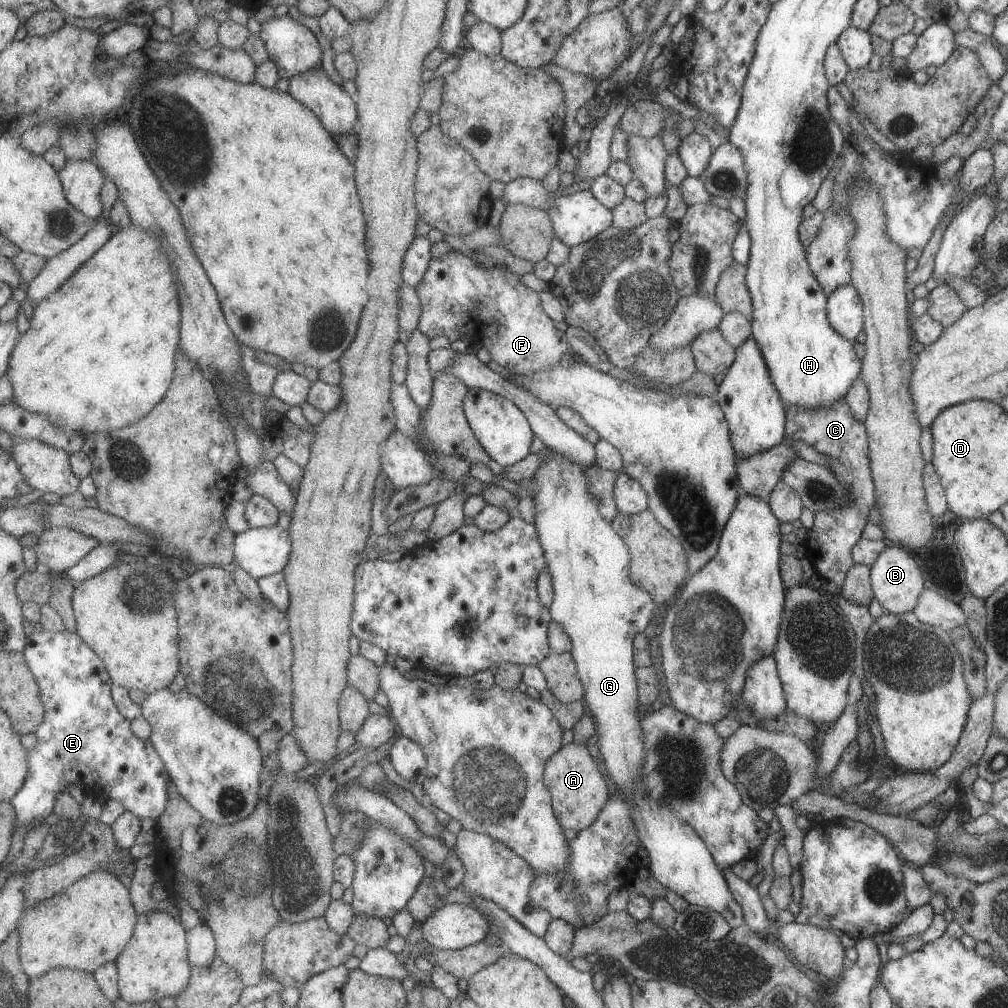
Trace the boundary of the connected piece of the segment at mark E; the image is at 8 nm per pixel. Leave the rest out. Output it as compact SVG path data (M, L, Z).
M68 629L57 633L37 630L28 638L24 656L39 682L46 718L37 728L36 745L27 750L29 775L25 787L11 800L18 815L18 826L29 828L29 831L42 826L45 818L51 816L57 796L65 792L69 784L79 783L83 784L85 793L95 790L97 796L107 796L107 800L119 802L138 818L159 820L169 804L169 782L172 778L153 742L137 738L131 730L131 720L117 708L112 696L114 681L101 656L77 632Z

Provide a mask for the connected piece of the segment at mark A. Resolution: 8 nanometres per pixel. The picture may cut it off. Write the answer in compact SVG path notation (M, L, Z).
M570 743L561 746L547 761L543 770L543 784L550 796L552 812L559 825L579 832L595 822L603 804L607 802L604 772L589 755L586 746Z

